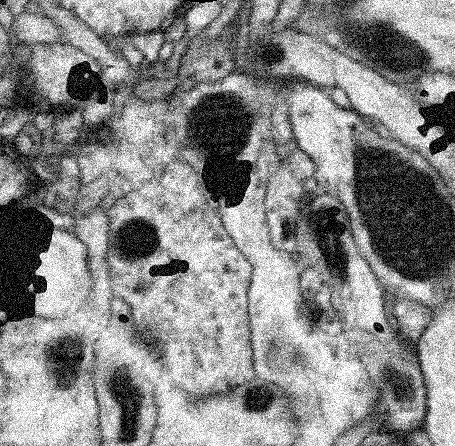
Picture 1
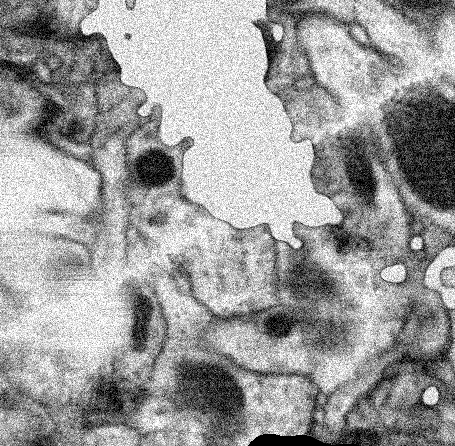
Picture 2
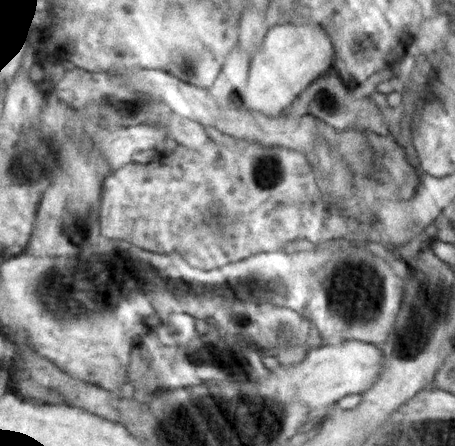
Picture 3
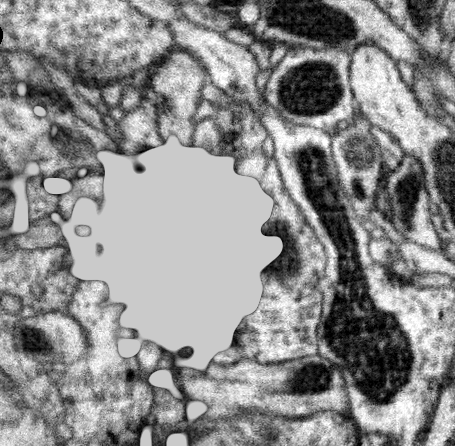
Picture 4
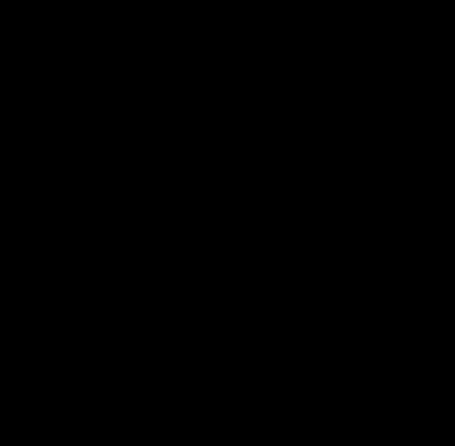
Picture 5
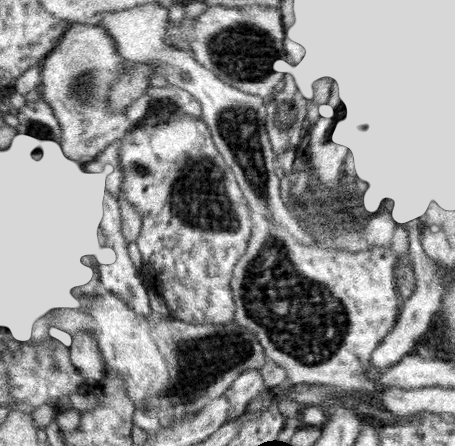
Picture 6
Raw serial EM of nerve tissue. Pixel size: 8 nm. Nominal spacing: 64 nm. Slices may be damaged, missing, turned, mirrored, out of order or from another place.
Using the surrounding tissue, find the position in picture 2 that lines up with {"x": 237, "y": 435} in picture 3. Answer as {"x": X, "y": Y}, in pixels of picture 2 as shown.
{"x": 431, "y": 123}

